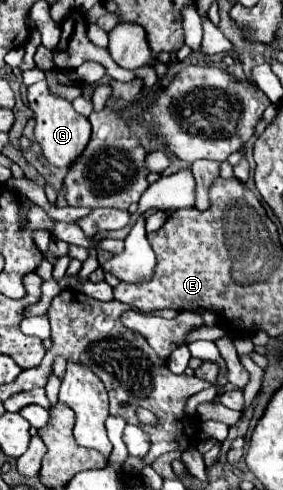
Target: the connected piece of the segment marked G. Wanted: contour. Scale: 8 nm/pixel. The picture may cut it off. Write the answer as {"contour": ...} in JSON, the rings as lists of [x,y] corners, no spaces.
{"contour":[[[42,80],[38,84],[28,86],[28,102],[30,108],[34,110],[36,116],[36,130],[34,130],[34,140],[40,144],[42,154],[46,156],[46,160],[58,168],[68,168],[86,148],[88,140],[90,140],[90,122],[88,118],[80,116],[74,108],[72,102],[68,102],[66,98],[56,96],[50,90],[48,80]]]}

